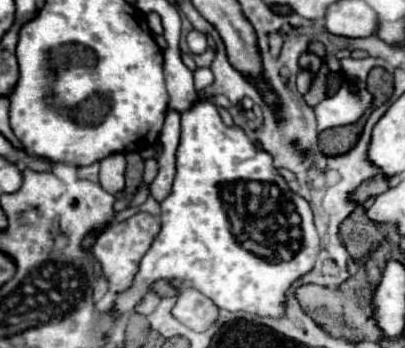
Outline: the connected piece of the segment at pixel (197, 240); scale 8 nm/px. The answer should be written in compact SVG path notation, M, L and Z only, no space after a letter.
M203 92L199 94L203 100L197 102L193 110L181 114L177 176L171 194L161 202L161 232L153 240L149 252L141 258L131 286L115 294L109 308L113 320L121 320L125 312L135 310L159 278L177 278L185 284L193 282L193 288L225 310L281 316L287 288L307 274L317 258L317 230L313 226L311 206L275 172L273 158L259 150L241 128L227 128L217 108L205 102Z

